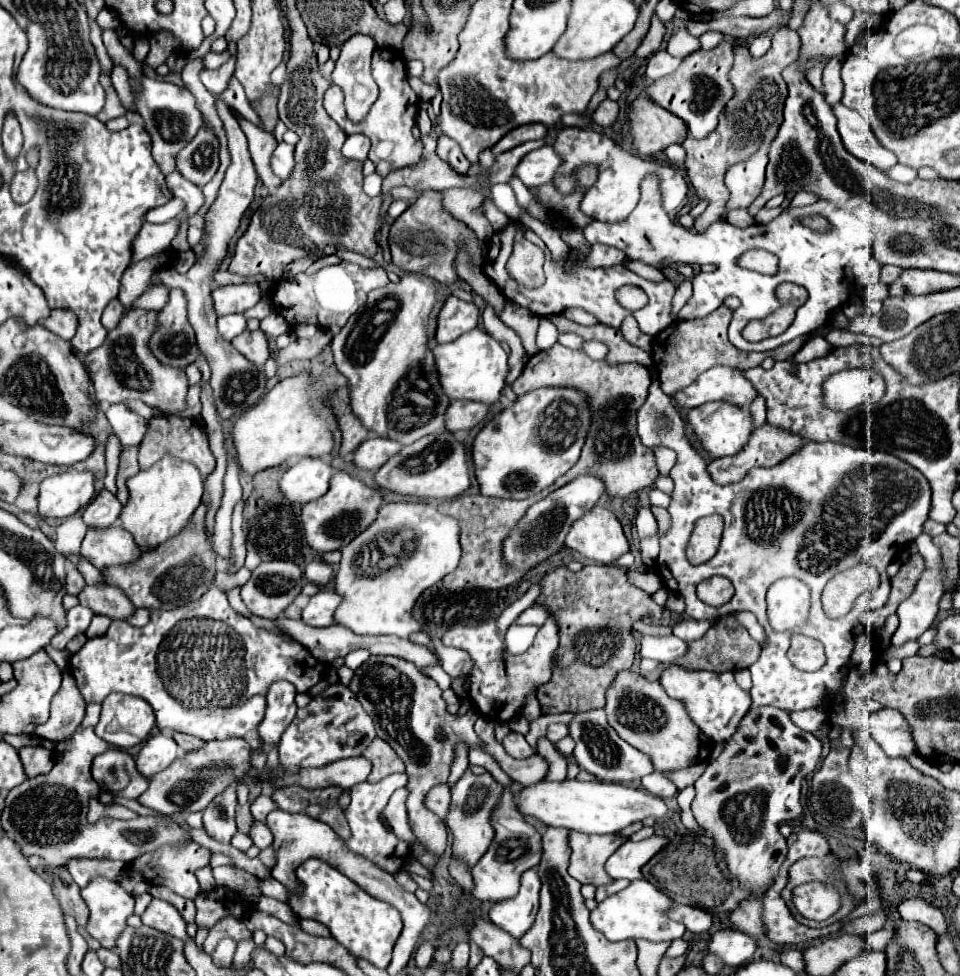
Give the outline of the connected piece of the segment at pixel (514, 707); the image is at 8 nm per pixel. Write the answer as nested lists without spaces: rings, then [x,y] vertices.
[[[548,617],[546,623],[540,627],[532,647],[522,655],[510,655],[506,649],[506,643],[498,631],[496,621],[484,621],[484,623],[472,623],[472,625],[454,625],[450,627],[442,643],[446,647],[456,647],[462,651],[468,651],[470,659],[474,661],[472,671],[468,675],[470,681],[470,699],[476,705],[476,709],[492,717],[496,721],[512,721],[514,717],[522,715],[522,709],[528,701],[528,697],[552,677],[552,657],[558,649],[558,623],[554,617]]]

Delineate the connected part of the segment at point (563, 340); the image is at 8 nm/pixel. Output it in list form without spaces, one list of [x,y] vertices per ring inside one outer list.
[[[564,333],[564,335],[558,335],[558,343],[564,347],[570,347],[570,349],[582,349],[584,339],[574,333]]]

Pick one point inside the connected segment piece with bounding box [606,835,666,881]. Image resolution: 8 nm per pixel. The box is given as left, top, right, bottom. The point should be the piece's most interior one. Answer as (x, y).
(625, 863)

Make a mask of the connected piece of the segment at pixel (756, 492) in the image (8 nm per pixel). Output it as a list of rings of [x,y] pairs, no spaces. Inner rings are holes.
[[[652,375],[652,385],[650,385],[648,399],[644,401],[642,407],[638,407],[636,415],[638,415],[636,427],[638,427],[638,433],[640,433],[642,445],[646,445],[652,451],[656,447],[670,447],[670,449],[674,449],[678,453],[678,461],[670,471],[670,477],[674,479],[672,503],[668,507],[668,511],[672,515],[672,529],[668,531],[666,537],[660,539],[660,555],[656,559],[656,567],[658,567],[658,573],[660,573],[664,585],[670,591],[676,591],[676,593],[680,593],[684,597],[684,601],[686,601],[686,611],[684,613],[688,617],[692,617],[692,619],[714,619],[718,615],[726,615],[726,613],[734,613],[734,611],[750,611],[750,613],[754,613],[758,617],[758,623],[766,631],[766,643],[762,645],[758,661],[754,665],[750,665],[750,673],[752,673],[752,691],[750,691],[752,693],[752,707],[774,705],[774,707],[780,707],[780,709],[786,709],[786,711],[822,709],[824,703],[828,701],[828,691],[834,689],[834,683],[828,679],[828,675],[822,677],[822,669],[818,669],[814,673],[808,673],[808,671],[796,669],[788,661],[786,651],[790,647],[790,637],[786,637],[784,633],[774,633],[770,629],[768,617],[766,617],[766,591],[780,577],[798,577],[806,585],[810,585],[812,603],[814,603],[816,609],[820,609],[820,625],[806,625],[804,635],[822,641],[822,627],[828,627],[828,619],[830,619],[822,611],[822,603],[820,603],[820,595],[822,595],[824,585],[836,573],[862,563],[860,553],[880,553],[878,557],[882,557],[882,559],[876,563],[880,567],[880,587],[878,587],[878,591],[874,589],[874,591],[864,593],[860,603],[856,603],[856,611],[852,611],[852,615],[846,615],[846,617],[840,617],[840,619],[858,619],[862,611],[882,607],[886,603],[886,599],[888,599],[888,585],[890,585],[890,577],[886,575],[886,567],[896,555],[898,539],[914,541],[922,533],[922,525],[928,519],[930,501],[932,501],[930,483],[926,481],[926,477],[918,469],[914,469],[912,465],[908,465],[900,457],[894,457],[892,453],[854,449],[854,447],[848,447],[848,445],[842,445],[842,443],[826,441],[826,443],[808,443],[804,449],[800,449],[798,453],[794,453],[786,461],[778,463],[776,467],[750,469],[748,475],[738,483],[718,485],[708,473],[708,461],[696,451],[696,447],[688,439],[686,419],[680,415],[680,411],[672,403],[672,399],[660,389],[658,375]],[[660,413],[666,413],[672,419],[670,431],[668,429],[656,429]],[[714,513],[724,519],[724,533],[722,533],[718,553],[710,561],[694,567],[686,559],[686,543],[688,543],[688,539],[690,539],[690,535],[694,531],[694,523],[700,517],[714,515]],[[802,547],[804,547],[804,569],[798,565],[798,553],[802,551]],[[712,575],[724,575],[726,579],[732,581],[732,585],[736,589],[734,597],[728,603],[720,605],[720,607],[706,605],[696,597],[696,585],[700,581],[712,577]]]

